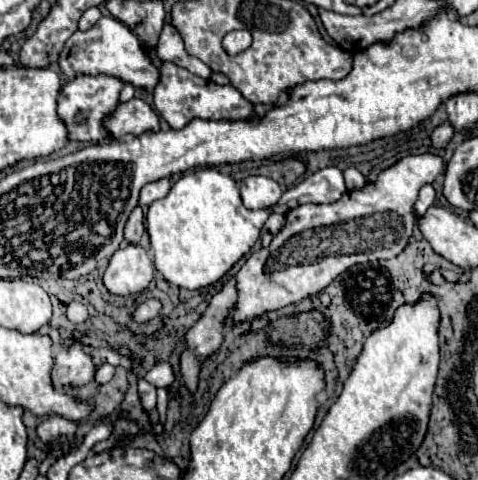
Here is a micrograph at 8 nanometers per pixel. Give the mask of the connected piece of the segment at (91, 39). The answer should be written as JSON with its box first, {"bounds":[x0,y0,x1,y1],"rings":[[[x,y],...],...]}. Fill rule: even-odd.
{"bounds":[58,16,160,88],"rings":[[[102,16],[90,30],[76,30],[66,40],[58,56],[58,66],[66,78],[74,78],[76,74],[114,74],[116,78],[122,78],[122,82],[138,88],[154,88],[160,78],[160,70],[144,52],[138,36],[112,16]]]}

